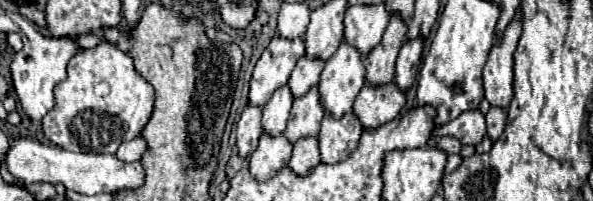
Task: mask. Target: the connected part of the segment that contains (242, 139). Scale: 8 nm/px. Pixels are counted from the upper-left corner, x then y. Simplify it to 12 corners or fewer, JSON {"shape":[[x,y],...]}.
{"shape":[[245,106],[237,122],[239,156],[247,158],[261,128],[261,106]]}

